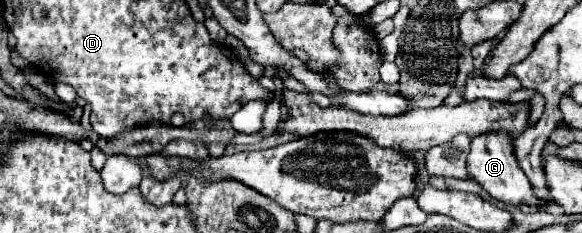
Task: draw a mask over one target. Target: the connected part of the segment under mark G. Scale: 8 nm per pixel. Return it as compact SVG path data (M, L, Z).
M491 131L481 133L473 137L471 141L471 153L469 153L469 165L467 165L471 177L495 199L499 199L505 205L529 205L533 209L541 209L543 205L533 195L533 187L527 179L527 175L521 171L515 153L513 153L513 137L509 137L505 131Z

